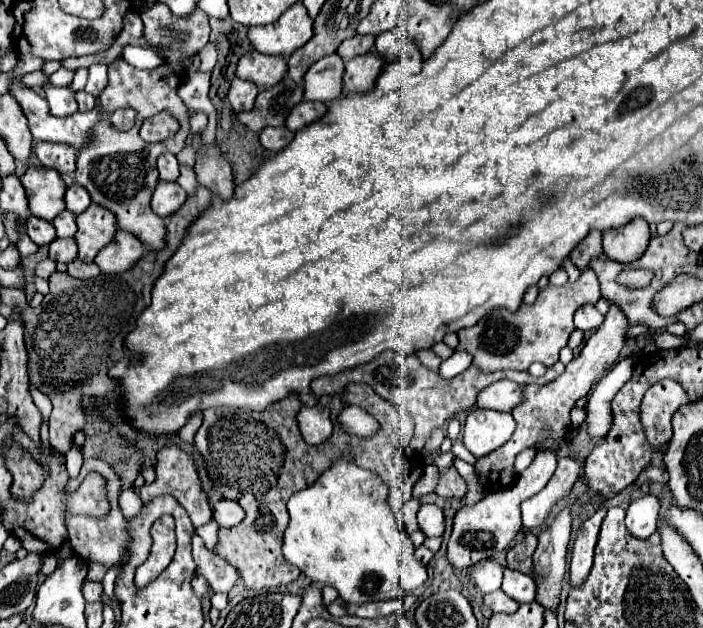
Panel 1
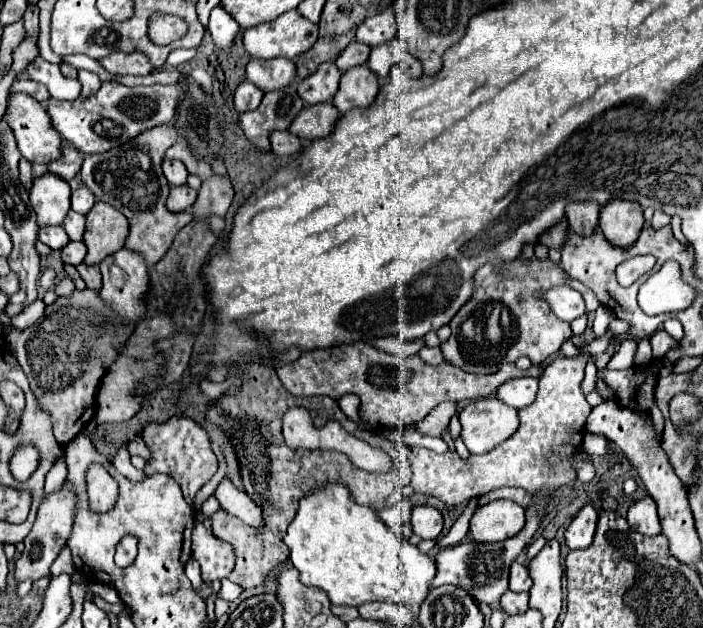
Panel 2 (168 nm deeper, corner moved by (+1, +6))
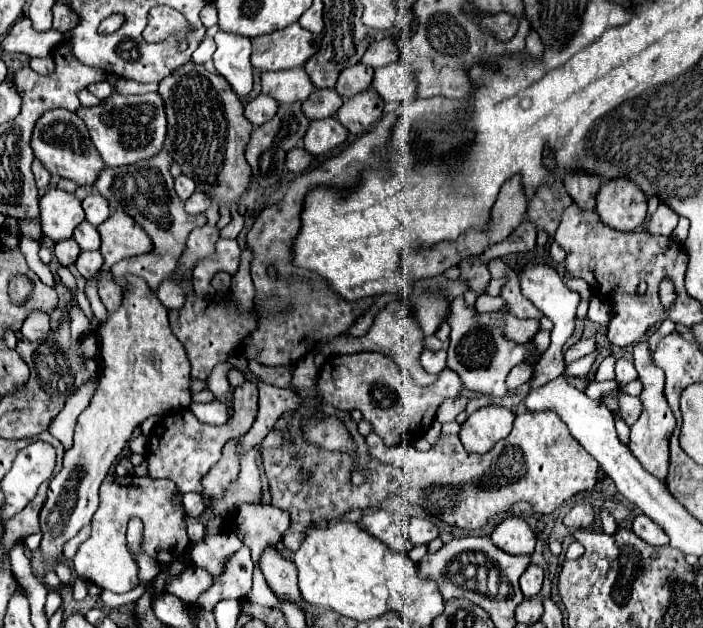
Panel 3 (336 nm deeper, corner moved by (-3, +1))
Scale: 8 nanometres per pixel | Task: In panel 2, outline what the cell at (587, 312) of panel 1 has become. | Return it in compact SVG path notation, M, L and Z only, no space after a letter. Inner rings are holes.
M568 285L562 287L554 287L546 293L546 299L552 307L552 311L556 313L558 319L562 321L574 321L576 317L582 317L586 313L586 303L582 299L582 295L578 291L574 291Z

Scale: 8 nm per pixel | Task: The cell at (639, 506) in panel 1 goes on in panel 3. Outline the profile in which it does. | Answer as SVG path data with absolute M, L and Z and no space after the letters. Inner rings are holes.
M646 514L636 516L632 530L634 530L644 542L648 542L648 544L652 544L652 546L666 546L666 544L670 542L670 540L666 538L666 532L664 532L652 518L648 518Z

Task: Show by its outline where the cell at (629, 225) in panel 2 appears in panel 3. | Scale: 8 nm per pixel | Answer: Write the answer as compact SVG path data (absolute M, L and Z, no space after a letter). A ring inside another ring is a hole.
M624 178L602 182L596 194L596 212L610 228L632 232L646 218L646 194Z

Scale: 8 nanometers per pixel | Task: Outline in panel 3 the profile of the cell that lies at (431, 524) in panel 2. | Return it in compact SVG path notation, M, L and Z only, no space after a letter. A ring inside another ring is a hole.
M412 518L410 526L408 526L408 538L414 546L420 544L428 544L438 536L438 528L434 522L426 520L426 518Z

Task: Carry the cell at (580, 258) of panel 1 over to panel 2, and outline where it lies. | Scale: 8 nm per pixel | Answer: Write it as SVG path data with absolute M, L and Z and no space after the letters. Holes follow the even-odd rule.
M580 201L580 203L570 203L566 209L568 215L568 227L570 231L590 237L594 229L598 229L598 217L600 217L600 207L594 201Z

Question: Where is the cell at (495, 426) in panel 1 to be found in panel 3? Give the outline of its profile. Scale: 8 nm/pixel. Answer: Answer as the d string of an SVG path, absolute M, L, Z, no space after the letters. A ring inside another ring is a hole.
M504 406L478 408L460 426L460 440L468 452L488 452L498 440L512 432L514 414Z

